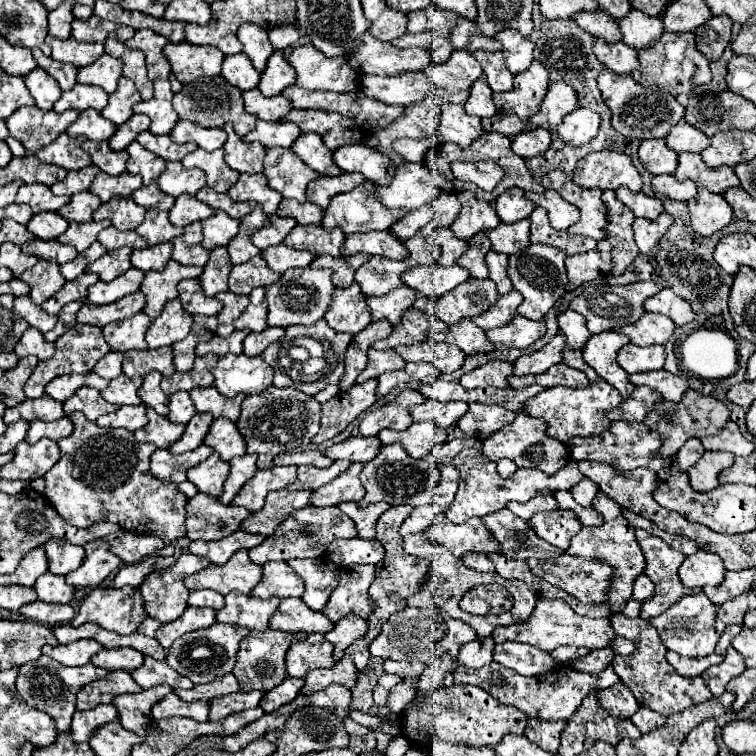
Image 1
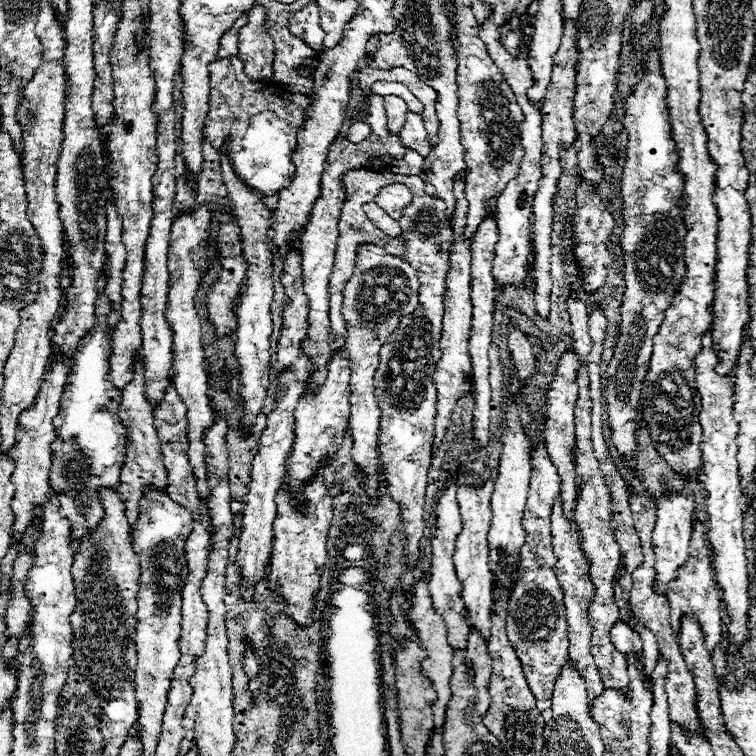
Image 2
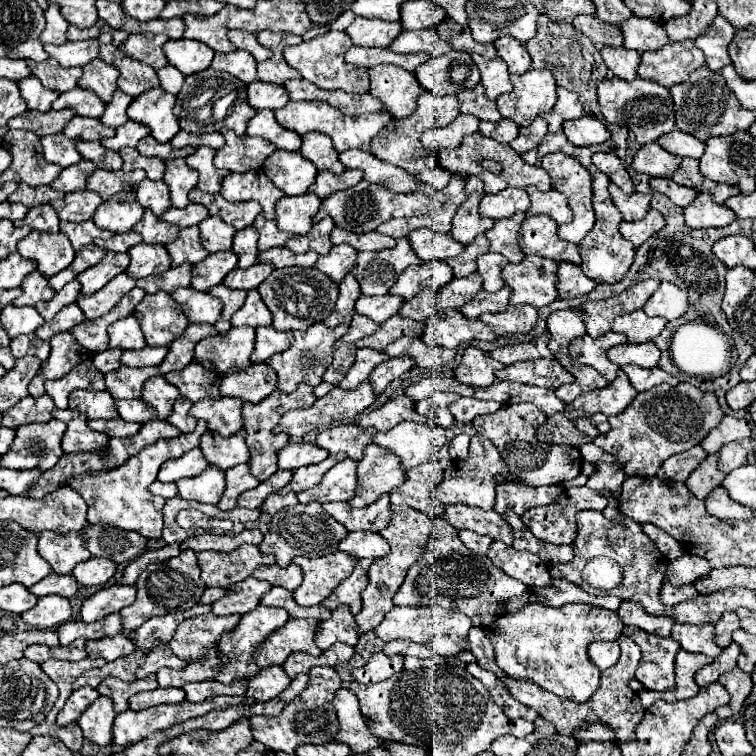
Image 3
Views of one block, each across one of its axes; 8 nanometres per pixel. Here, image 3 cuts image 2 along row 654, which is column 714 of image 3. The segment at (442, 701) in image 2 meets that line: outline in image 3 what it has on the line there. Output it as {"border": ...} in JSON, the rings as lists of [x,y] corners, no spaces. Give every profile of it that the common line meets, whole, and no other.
{"border":[[[724,416],[722,422],[702,440],[702,448],[708,454],[718,452],[722,446],[726,446],[728,442],[740,440],[740,438],[748,438],[752,434],[750,426],[746,424],[744,418],[734,418],[734,416]]]}

